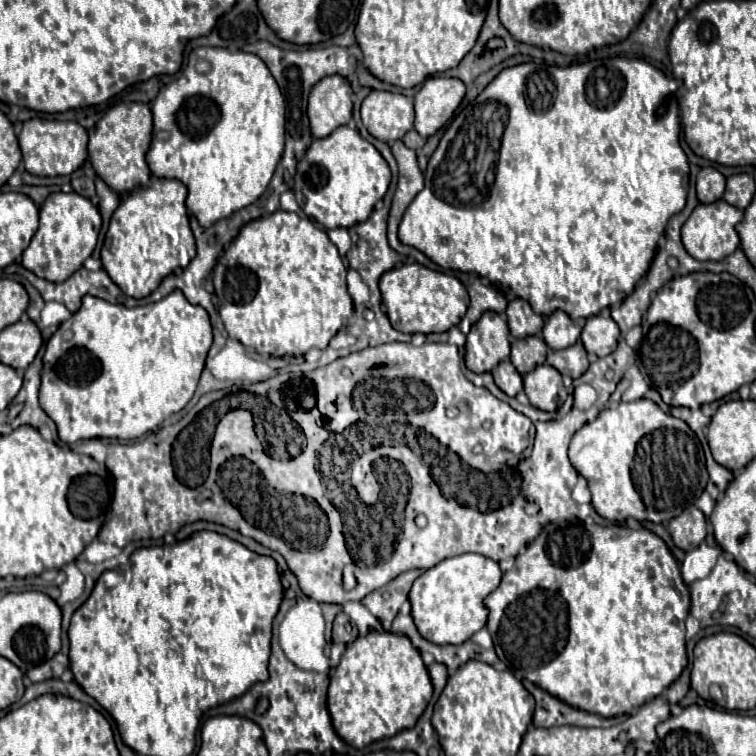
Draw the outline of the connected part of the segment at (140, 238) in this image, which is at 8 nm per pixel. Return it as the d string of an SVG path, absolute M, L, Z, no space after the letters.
M155 180L153 186L135 190L127 200L119 204L115 214L111 216L111 224L101 248L101 264L111 276L111 280L131 298L149 296L165 276L173 274L177 268L185 268L195 256L195 238L189 228L187 208L185 208L187 188L179 180Z

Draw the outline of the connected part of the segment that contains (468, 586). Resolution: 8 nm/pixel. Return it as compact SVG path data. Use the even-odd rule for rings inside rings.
M461 554L439 562L423 572L409 592L411 616L417 632L433 644L463 644L487 622L483 598L501 582L501 568L495 560L479 554Z

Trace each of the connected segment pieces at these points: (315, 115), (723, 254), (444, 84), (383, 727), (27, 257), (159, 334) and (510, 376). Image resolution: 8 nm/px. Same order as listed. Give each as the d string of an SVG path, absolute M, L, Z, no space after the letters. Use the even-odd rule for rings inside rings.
M325 76L315 84L309 94L309 126L315 138L329 136L335 128L345 126L351 120L351 84L343 76Z
M717 200L713 204L699 204L691 212L687 222L681 226L681 238L683 238L685 250L695 260L723 260L723 258L727 258L739 246L739 236L735 232L735 226L737 226L737 222L741 222L741 218L743 218L743 212L739 208L727 204L725 200Z
M431 76L415 94L415 130L429 138L455 116L465 96L465 84L459 78Z
M369 632L347 646L339 666L331 674L329 714L335 732L351 746L365 748L375 740L413 728L433 694L429 672L421 654L407 636L393 632Z
M55 192L45 200L39 212L39 230L23 252L23 268L49 282L63 282L91 256L101 230L99 210L83 196Z
M179 290L159 302L137 308L111 304L95 296L83 296L81 308L47 340L39 404L57 424L59 438L67 444L87 438L139 438L141 434L157 428L171 414L185 408L185 404L193 398L211 344L213 334L209 314L201 306L189 304ZM63 330L73 330L73 340L65 342L61 338Z
M503 360L491 374L495 378L495 384L507 396L515 396L517 392L523 390L523 378L521 378L521 374L515 370L515 366L509 360Z

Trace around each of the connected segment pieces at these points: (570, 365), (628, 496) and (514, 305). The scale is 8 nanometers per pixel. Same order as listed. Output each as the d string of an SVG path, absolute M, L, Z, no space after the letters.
M581 340L575 342L571 348L563 350L549 350L547 354L547 364L557 368L561 374L569 374L571 378L579 378L581 374L587 372L589 360L587 360L587 350L583 348Z
M647 398L601 410L593 422L575 432L569 460L587 480L597 514L611 522L635 518L665 524L691 506L709 480L695 432Z
M515 298L507 306L507 324L509 324L511 336L527 338L541 332L543 318L533 312L531 304L527 304L521 298Z

